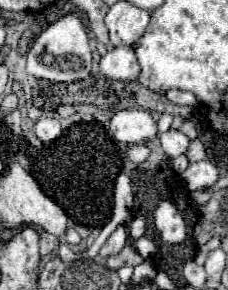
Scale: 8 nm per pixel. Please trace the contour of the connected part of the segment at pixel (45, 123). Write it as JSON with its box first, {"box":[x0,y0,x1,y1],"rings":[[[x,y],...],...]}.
{"box":[34,116,62,144],"rings":[[[40,116],[34,124],[34,132],[36,136],[44,142],[44,144],[50,144],[54,142],[60,134],[62,134],[62,128],[60,128],[60,122],[56,118],[50,118],[50,116]]]}

